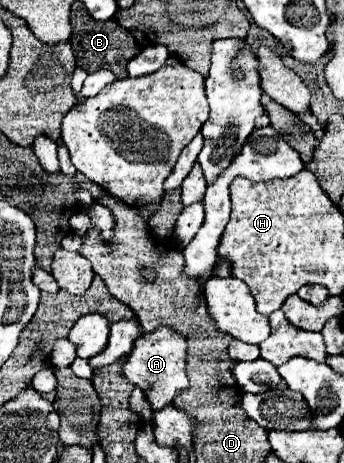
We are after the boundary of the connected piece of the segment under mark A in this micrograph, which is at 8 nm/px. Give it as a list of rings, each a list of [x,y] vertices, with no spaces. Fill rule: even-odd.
[[[162,326],[156,330],[156,334],[142,334],[128,356],[128,362],[124,364],[124,376],[142,388],[146,400],[150,402],[152,410],[162,410],[168,402],[174,400],[176,392],[188,388],[188,376],[186,376],[186,350],[184,350],[184,338],[180,334],[172,334],[168,326]]]

